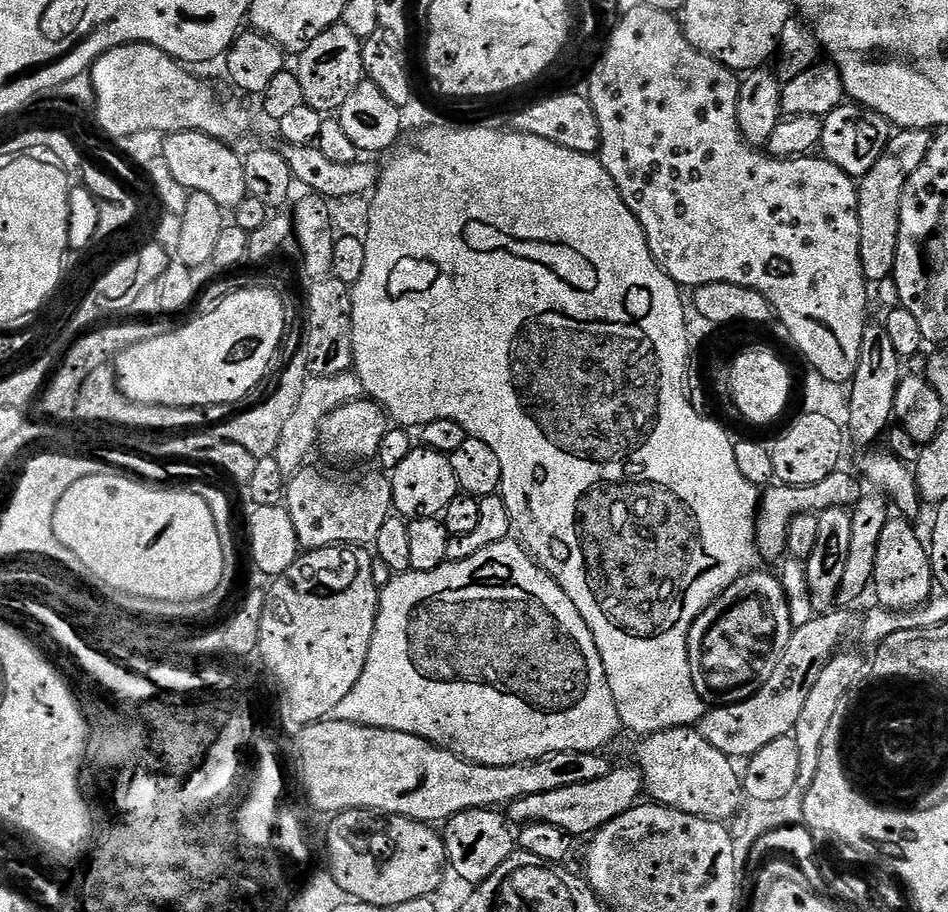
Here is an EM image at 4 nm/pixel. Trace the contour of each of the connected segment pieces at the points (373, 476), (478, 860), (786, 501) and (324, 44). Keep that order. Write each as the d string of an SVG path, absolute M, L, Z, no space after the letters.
M305 466L287 481L286 507L301 549L368 546L376 541L379 528L394 512L391 479L376 472L348 476L343 480L340 476L327 476L316 468Z
M495 809L460 811L445 823L444 828L442 835L449 869L471 886L483 882L516 850L516 838L507 817Z
M837 470L834 474L830 474L830 478L822 478L822 482L814 482L814 486L794 486L789 488L786 484L777 483L776 488L768 486L763 489L762 499L758 505L758 515L754 520L754 531L756 533L756 547L761 553L769 552L772 556L784 556L788 546L788 531L790 524L795 516L801 516L807 512L819 514L827 510L827 508L848 508L859 503L862 497L862 490L860 490L861 481L857 479L851 472L852 476L845 470Z
M342 22L336 24L310 42L298 56L298 75L302 82L304 102L321 114L336 114L354 94L354 90L365 80L364 46L361 40Z

